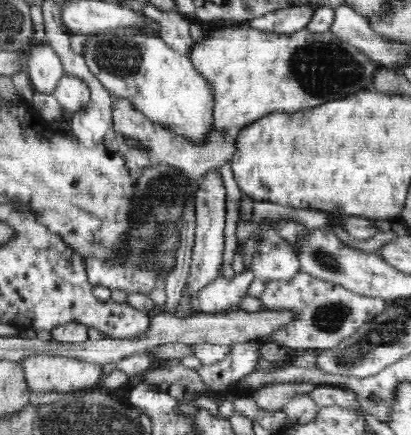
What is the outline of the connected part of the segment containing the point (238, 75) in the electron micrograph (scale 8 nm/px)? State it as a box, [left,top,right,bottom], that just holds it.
[188,24,381,134]

